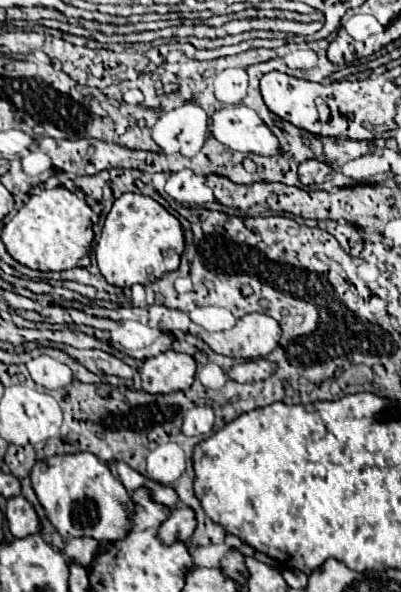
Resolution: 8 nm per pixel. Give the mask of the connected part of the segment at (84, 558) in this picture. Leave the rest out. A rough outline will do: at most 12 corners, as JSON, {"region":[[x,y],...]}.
{"region":[[77,537],[63,551],[73,561],[89,565],[101,543],[93,537]]}

